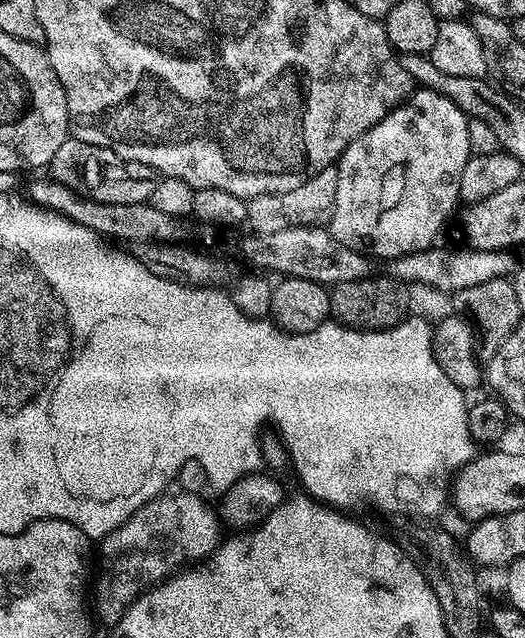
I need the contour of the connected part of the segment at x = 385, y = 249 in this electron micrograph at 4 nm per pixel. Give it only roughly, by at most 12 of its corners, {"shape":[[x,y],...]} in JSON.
{"shape":[[438,92],[337,161],[332,239],[386,262],[434,247],[470,155]]}

